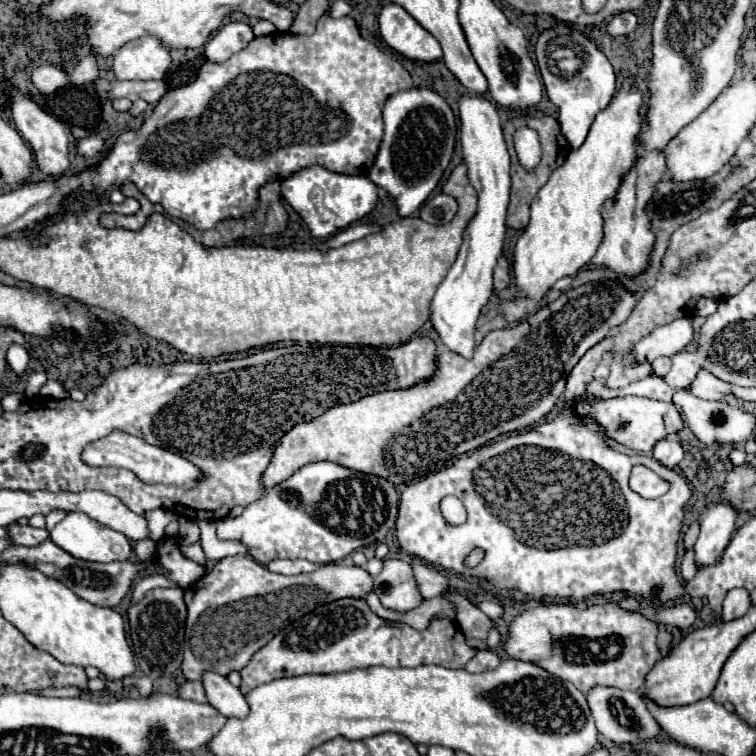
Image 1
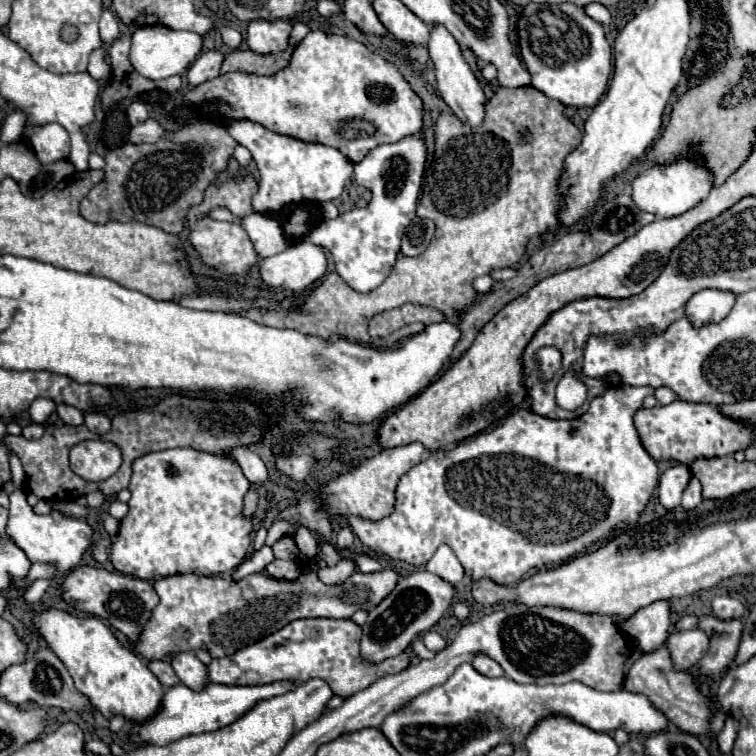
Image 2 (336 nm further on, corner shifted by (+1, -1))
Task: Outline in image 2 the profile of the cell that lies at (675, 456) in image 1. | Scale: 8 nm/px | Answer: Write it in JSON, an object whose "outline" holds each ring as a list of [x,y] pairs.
{"outline":[[[674,464],[674,466],[666,468],[662,472],[660,484],[658,484],[658,500],[660,500],[660,504],[664,508],[668,508],[668,510],[674,510],[676,506],[680,506],[682,492],[686,490],[690,478],[692,478],[692,472],[684,464]]]}

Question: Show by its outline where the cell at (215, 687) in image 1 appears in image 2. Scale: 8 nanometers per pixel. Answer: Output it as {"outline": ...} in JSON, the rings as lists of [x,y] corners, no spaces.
{"outline":[[[194,652],[172,654],[170,664],[172,664],[176,676],[180,678],[180,682],[192,690],[200,690],[208,682],[206,666],[194,656]]]}

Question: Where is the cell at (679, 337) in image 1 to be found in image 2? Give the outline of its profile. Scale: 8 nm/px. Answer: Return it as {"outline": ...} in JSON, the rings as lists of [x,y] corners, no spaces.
{"outline":[[[700,290],[688,300],[686,316],[702,326],[704,322],[720,322],[734,306],[736,294],[726,290]]]}

